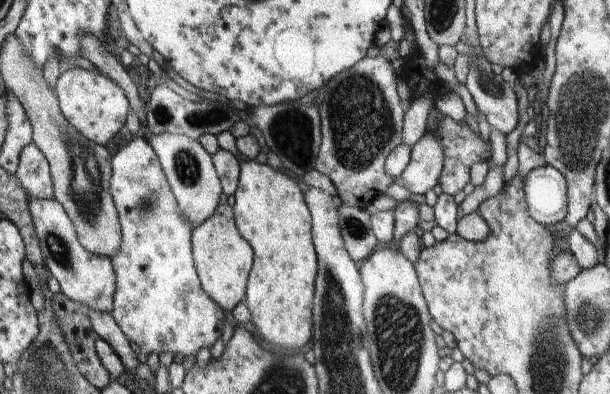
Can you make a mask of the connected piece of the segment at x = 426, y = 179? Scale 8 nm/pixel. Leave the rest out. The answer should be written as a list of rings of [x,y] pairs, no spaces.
[[[433,121],[423,138],[410,150],[411,161],[399,182],[412,195],[423,196],[438,184],[443,169],[444,155],[436,138]]]

